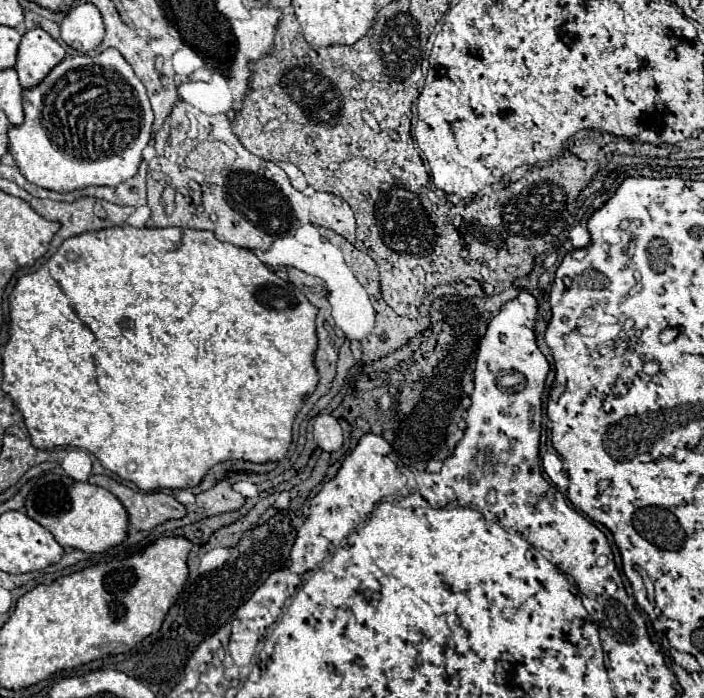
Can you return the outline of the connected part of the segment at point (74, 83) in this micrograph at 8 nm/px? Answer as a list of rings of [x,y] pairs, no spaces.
[[[105,49],[95,57],[65,57],[37,87],[23,91],[23,109],[25,123],[9,129],[9,153],[29,183],[59,193],[127,181],[137,173],[141,153],[151,139],[153,111],[145,87],[117,49]]]

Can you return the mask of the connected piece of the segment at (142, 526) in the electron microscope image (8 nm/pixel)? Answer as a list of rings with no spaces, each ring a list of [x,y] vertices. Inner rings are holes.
[[[91,475],[89,483],[111,491],[125,505],[131,529],[135,531],[149,531],[169,519],[181,519],[187,513],[185,505],[181,505],[175,497],[161,491],[159,493],[135,491],[107,475]]]

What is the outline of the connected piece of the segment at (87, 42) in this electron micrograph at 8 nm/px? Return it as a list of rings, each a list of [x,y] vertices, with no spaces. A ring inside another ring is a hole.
[[[91,3],[73,7],[61,23],[61,39],[79,53],[97,49],[103,41],[105,25],[99,9]]]

